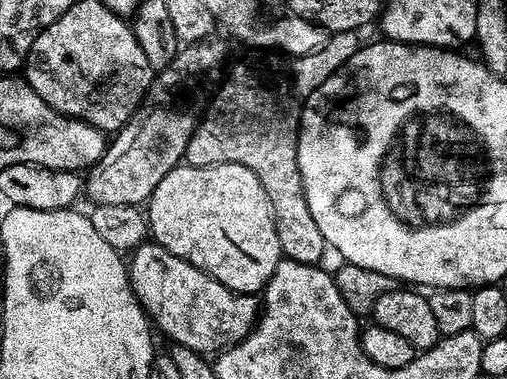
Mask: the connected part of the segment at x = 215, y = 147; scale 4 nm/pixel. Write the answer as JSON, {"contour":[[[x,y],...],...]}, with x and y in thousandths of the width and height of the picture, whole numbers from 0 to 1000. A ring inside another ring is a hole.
{"contour":[[[698,82],[651,87],[645,113],[629,124],[629,135],[613,135],[613,145],[590,145],[576,156],[531,161],[523,182],[507,172],[489,193],[479,174],[467,172],[452,216],[428,245],[428,259],[410,269],[408,285],[396,301],[385,346],[377,356],[377,377],[369,377],[369,398],[361,417],[363,433],[385,441],[434,435],[438,425],[464,430],[487,441],[519,483],[519,504],[527,504],[531,544],[538,559],[542,620],[550,620],[550,652],[568,686],[606,694],[607,699],[633,699],[633,675],[645,665],[637,631],[637,609],[629,609],[629,588],[613,570],[613,546],[606,546],[606,515],[598,504],[598,472],[590,451],[586,417],[586,332],[594,317],[594,290],[602,264],[631,235],[635,219],[653,208],[712,127],[716,108]]]}

